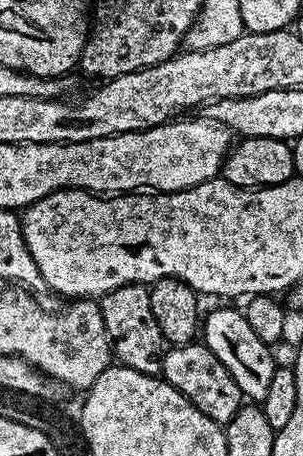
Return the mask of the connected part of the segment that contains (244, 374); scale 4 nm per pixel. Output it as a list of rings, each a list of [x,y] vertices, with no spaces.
[[[222,304],[219,310],[214,310],[210,315],[205,315],[200,326],[200,334],[204,339],[204,345],[212,352],[216,352],[216,360],[228,368],[232,380],[236,380],[236,385],[240,387],[243,399],[254,404],[261,404],[264,396],[268,396],[268,387],[272,381],[276,369],[274,362],[275,351],[252,332],[252,327],[248,324],[245,313],[241,309],[233,310],[233,305]]]

